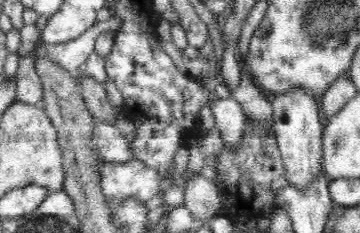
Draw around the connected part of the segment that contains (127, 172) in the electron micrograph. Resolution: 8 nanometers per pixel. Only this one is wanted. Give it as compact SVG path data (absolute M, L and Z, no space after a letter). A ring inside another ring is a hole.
M138 160L124 164L107 163L102 168L100 191L112 206L119 206L130 198L145 206L160 189L160 175Z

